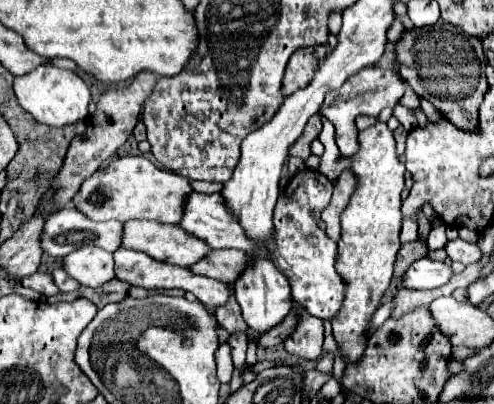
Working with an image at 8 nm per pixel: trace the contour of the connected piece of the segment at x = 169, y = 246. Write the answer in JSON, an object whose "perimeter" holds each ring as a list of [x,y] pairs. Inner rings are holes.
{"perimeter":[[[128,221],[124,225],[122,247],[148,253],[150,257],[156,257],[158,261],[180,265],[180,267],[190,267],[190,265],[198,263],[200,259],[204,259],[212,251],[212,247],[206,241],[184,233],[184,229],[178,229],[178,225],[158,223],[158,221]]]}

